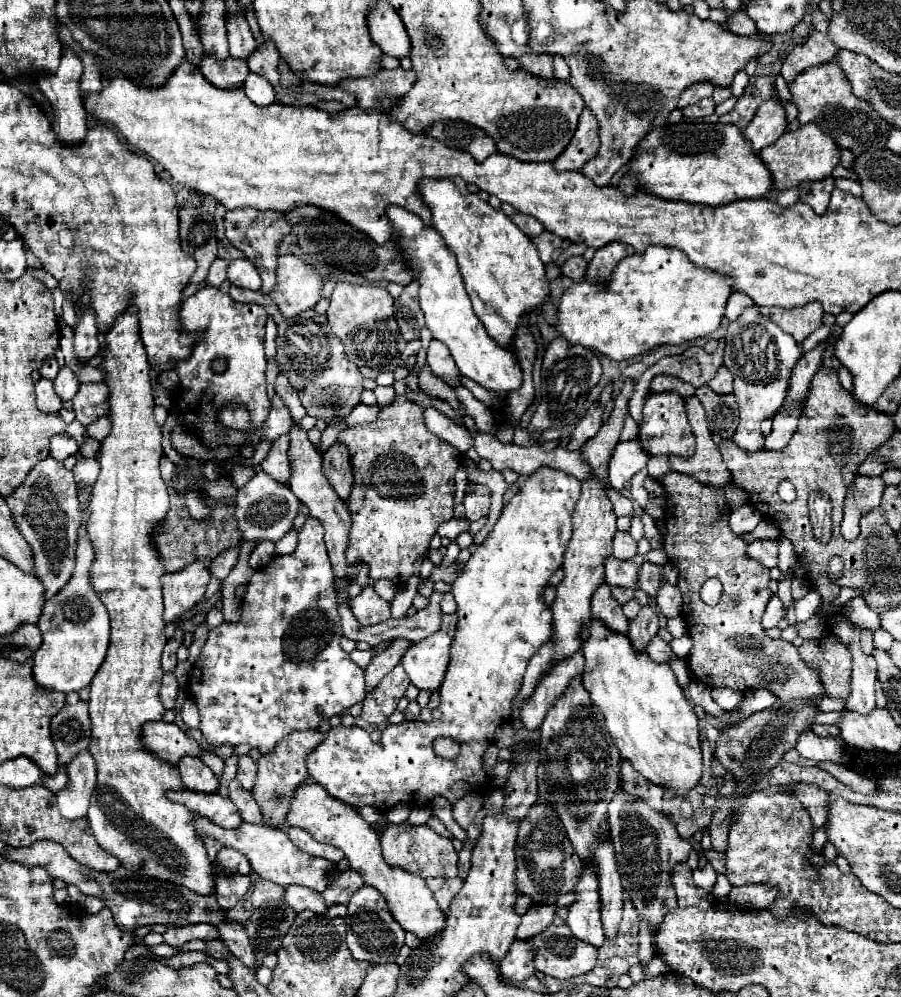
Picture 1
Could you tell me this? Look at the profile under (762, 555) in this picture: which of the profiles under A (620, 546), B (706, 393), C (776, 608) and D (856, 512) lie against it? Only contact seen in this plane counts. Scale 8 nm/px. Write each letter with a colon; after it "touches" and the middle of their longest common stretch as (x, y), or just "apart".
A: apart
B: apart
C: apart
D: apart

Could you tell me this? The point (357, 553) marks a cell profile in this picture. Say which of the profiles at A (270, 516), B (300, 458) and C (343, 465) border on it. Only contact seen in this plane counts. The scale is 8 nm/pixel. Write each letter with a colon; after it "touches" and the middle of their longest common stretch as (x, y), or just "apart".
A: apart
B: touches (348, 540)
C: touches (350, 466)

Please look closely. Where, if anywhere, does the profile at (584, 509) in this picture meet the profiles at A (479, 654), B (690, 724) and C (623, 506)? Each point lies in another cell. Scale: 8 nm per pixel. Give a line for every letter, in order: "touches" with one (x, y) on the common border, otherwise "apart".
A: touches (538, 648)
B: touches (586, 624)
C: touches (611, 503)

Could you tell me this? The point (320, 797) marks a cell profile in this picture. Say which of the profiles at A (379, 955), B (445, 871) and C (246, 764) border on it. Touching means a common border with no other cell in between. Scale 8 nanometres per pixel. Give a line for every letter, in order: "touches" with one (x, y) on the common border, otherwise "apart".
A: touches (386, 905)
B: touches (395, 865)
C: apart

